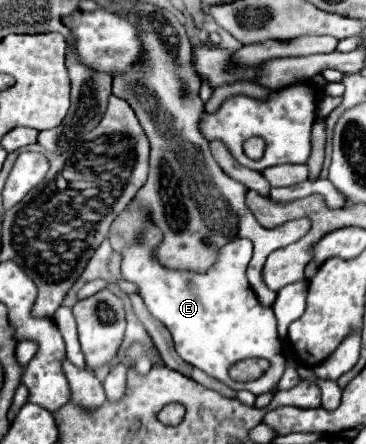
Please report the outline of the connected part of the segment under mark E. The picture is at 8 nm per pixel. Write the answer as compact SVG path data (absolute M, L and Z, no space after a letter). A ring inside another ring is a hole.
M127 208L115 220L111 230L121 230L129 240L133 238L129 248L123 252L121 276L139 286L145 306L167 326L175 342L175 350L185 362L221 380L233 390L249 390L255 392L255 396L271 392L277 386L279 376L285 372L285 356L277 336L277 320L273 310L265 308L257 300L253 288L247 284L245 270L253 250L249 240L239 238L225 244L219 252L219 260L207 272L179 272L167 270L155 260L155 248L161 240L161 232L149 224L147 212L141 208ZM247 358L271 360L269 372L255 382L231 380L229 368Z

